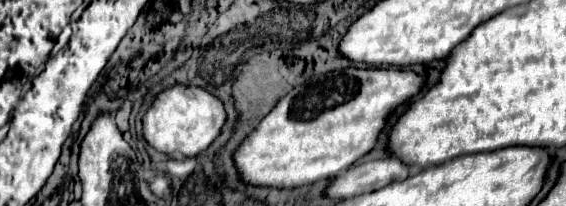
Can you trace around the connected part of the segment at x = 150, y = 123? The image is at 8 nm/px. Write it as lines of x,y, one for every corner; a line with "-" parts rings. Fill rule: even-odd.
173,85
155,95
153,105
143,115
143,137
159,153
195,157
205,151
221,133
225,123
223,103
197,85

